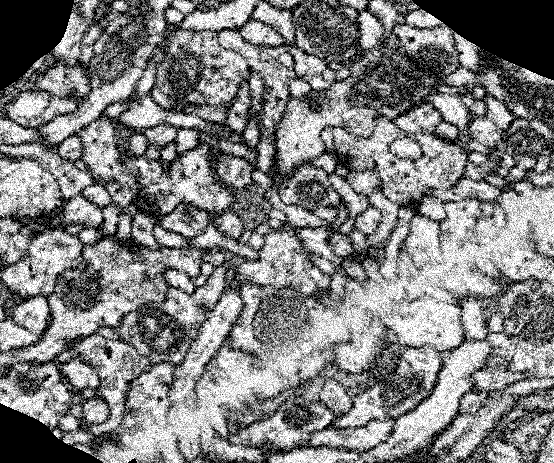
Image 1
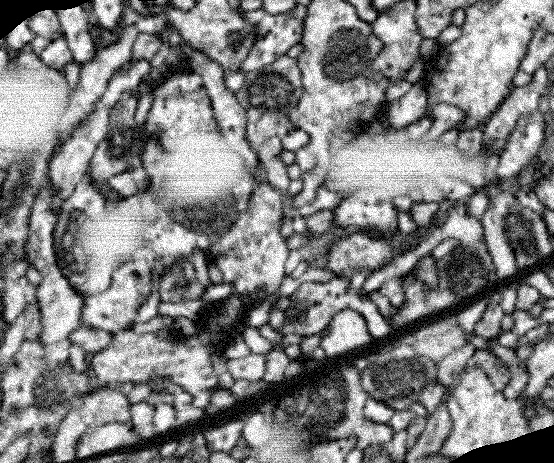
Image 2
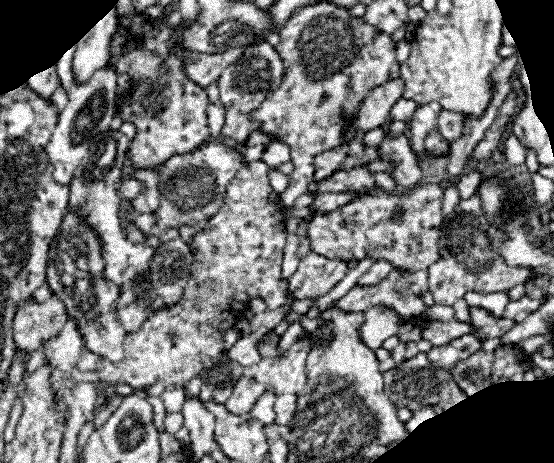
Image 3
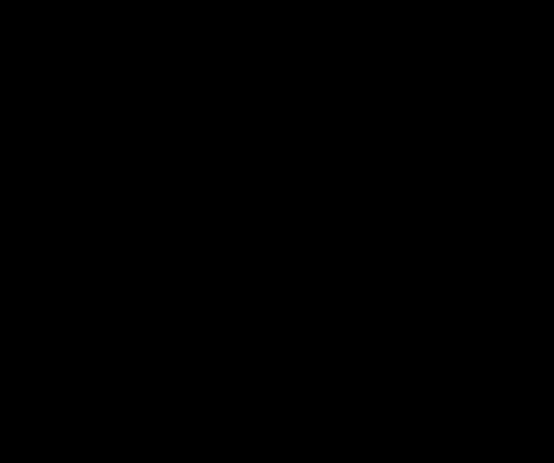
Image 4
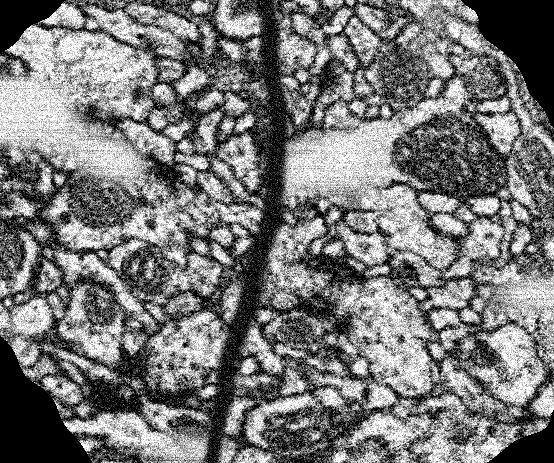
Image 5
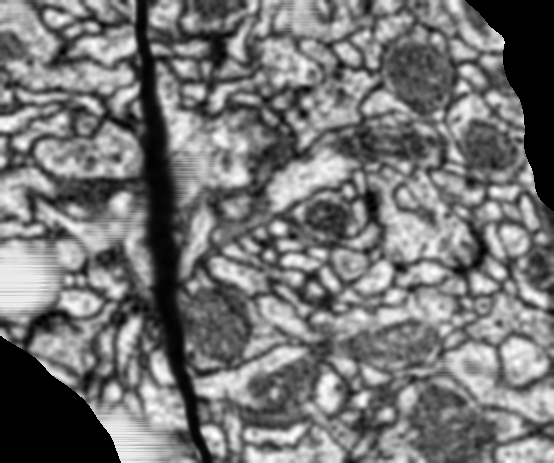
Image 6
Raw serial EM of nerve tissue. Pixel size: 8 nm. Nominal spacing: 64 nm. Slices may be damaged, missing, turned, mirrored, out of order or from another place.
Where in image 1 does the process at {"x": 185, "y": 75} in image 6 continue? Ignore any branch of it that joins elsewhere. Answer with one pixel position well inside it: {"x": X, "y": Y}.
{"x": 143, "y": 112}

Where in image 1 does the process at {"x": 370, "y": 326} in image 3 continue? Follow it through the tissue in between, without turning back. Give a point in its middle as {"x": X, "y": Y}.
{"x": 297, "y": 88}

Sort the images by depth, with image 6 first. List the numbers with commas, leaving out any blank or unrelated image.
6, 1, 2, 5, 3

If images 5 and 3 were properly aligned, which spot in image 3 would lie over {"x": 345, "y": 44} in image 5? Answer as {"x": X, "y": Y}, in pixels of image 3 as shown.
{"x": 453, "y": 335}

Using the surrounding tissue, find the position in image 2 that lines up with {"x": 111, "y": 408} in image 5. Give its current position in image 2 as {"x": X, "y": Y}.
{"x": 138, "y": 33}

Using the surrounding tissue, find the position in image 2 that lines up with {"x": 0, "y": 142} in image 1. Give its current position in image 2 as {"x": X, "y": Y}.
{"x": 520, "y": 85}

